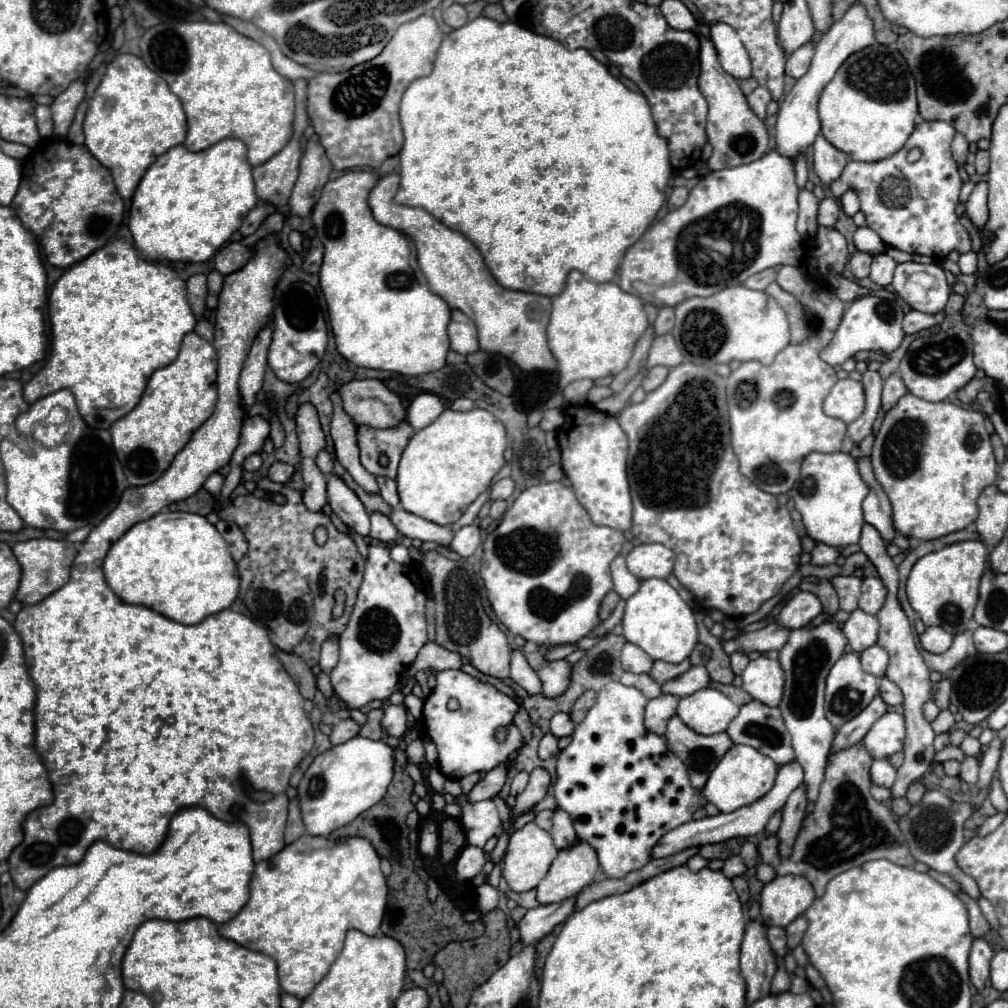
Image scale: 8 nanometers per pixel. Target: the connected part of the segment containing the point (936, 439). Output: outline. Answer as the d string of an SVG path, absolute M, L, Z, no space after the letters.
M906 393L886 411L872 447L872 469L892 503L892 525L898 533L914 539L938 539L948 533L972 525L978 517L976 499L996 481L996 461L990 445L990 435L984 427L984 415L950 401L932 403Z

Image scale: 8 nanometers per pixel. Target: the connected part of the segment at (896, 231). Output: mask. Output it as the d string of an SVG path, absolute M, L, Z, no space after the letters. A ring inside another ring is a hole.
M946 121L918 123L906 145L888 159L862 163L848 161L842 175L830 183L830 191L836 199L848 189L858 193L866 225L876 231L888 247L896 247L906 253L928 255L934 259L946 257L950 251L970 251L970 237L956 215L960 195L958 165L950 155L950 143L956 129ZM918 147L922 157L916 163L908 163L906 155Z

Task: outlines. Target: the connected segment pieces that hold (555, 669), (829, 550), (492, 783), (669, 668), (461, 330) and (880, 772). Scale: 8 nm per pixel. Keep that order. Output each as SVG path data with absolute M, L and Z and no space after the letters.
M532 653L528 655L530 667L538 673L542 681L542 693L548 697L558 697L566 691L566 677L570 677L572 665L564 659L548 663L542 653Z
M818 543L812 551L812 565L816 567L826 567L826 565L832 565L836 563L838 559L838 549L836 547L830 547L830 545L824 545L824 543Z
M502 763L496 769L492 769L490 773L486 773L486 777L476 783L476 787L468 795L468 799L470 801L484 801L484 799L492 799L494 795L498 795L504 781L506 781L506 773L508 773L508 763Z
M684 659L684 661L678 663L678 665L666 663L666 661L654 661L654 667L652 667L650 675L662 685L664 681L670 681L670 679L682 675L686 669L690 669L690 659Z
M454 309L452 319L448 325L448 337L450 337L450 347L462 355L478 351L478 337L476 337L476 325L466 317L462 311Z
M876 759L876 761L872 763L870 777L872 777L872 783L874 783L874 785L892 787L894 781L896 781L896 769L894 769L888 761L884 761L884 759Z

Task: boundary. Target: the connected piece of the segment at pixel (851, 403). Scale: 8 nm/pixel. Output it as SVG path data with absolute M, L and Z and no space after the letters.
M840 379L828 393L824 401L824 413L830 417L838 417L844 423L852 423L864 411L866 395L860 381Z

